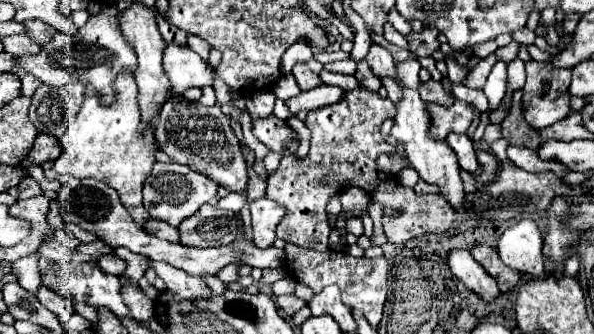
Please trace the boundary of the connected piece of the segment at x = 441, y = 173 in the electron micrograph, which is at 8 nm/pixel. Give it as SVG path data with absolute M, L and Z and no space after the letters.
M405 61L401 65L397 65L397 73L399 73L399 79L401 79L401 85L403 85L403 99L399 101L397 105L397 115L395 115L395 127L391 131L391 135L395 139L401 139L405 143L405 155L411 163L411 167L419 173L419 177L425 181L425 183L431 183L431 185L437 185L439 187L439 195L449 201L449 205L463 213L463 201L465 201L465 191L463 191L463 181L461 181L461 167L457 163L457 157L453 153L451 147L447 147L445 141L435 141L429 133L429 127L431 127L431 119L425 111L425 103L421 101L417 89L421 85L419 81L419 61Z

